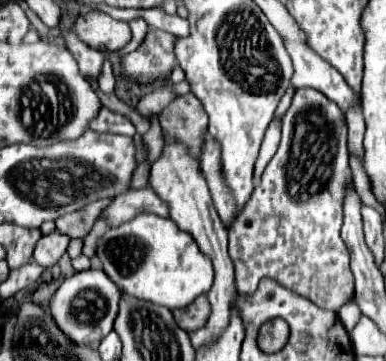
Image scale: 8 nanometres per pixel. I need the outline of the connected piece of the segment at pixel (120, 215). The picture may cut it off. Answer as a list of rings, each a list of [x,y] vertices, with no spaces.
[[[145,187],[115,197],[113,203],[107,209],[103,209],[101,215],[113,227],[133,219],[137,213],[155,213],[161,217],[169,217],[169,205],[165,205],[165,201],[161,201],[161,197],[157,197],[157,193],[153,193],[151,187]]]

